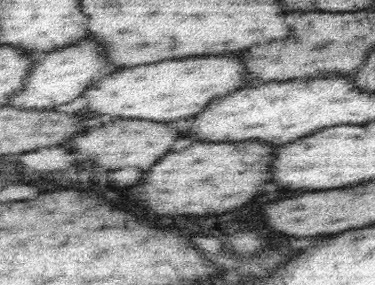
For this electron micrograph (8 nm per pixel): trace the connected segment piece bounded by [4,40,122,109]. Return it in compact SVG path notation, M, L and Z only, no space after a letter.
M80 40L74 46L62 50L50 51L48 56L38 56L34 68L30 70L24 88L18 94L12 94L6 104L16 108L52 109L60 104L68 104L82 96L94 82L106 78L108 74L120 71L122 68L106 59L102 46L94 40Z

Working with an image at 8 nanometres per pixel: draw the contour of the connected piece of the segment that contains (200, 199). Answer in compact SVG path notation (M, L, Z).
M258 139L243 141L224 141L224 144L211 144L210 142L194 141L188 148L172 151L164 156L164 160L156 162L156 166L148 172L148 176L130 190L130 200L136 202L142 210L156 216L172 216L172 214L224 214L228 210L236 210L236 206L248 204L252 198L260 196L262 186L270 180L272 162L276 158L276 150L280 146L267 144Z

